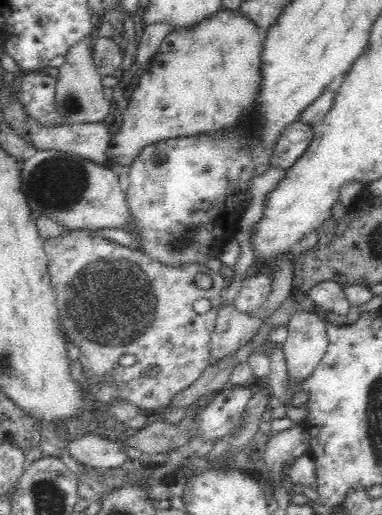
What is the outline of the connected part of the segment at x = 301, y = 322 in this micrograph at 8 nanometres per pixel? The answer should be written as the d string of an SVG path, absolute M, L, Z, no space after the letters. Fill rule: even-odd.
M302 309L289 319L283 350L290 381L307 379L324 357L329 344L326 324L314 311Z

